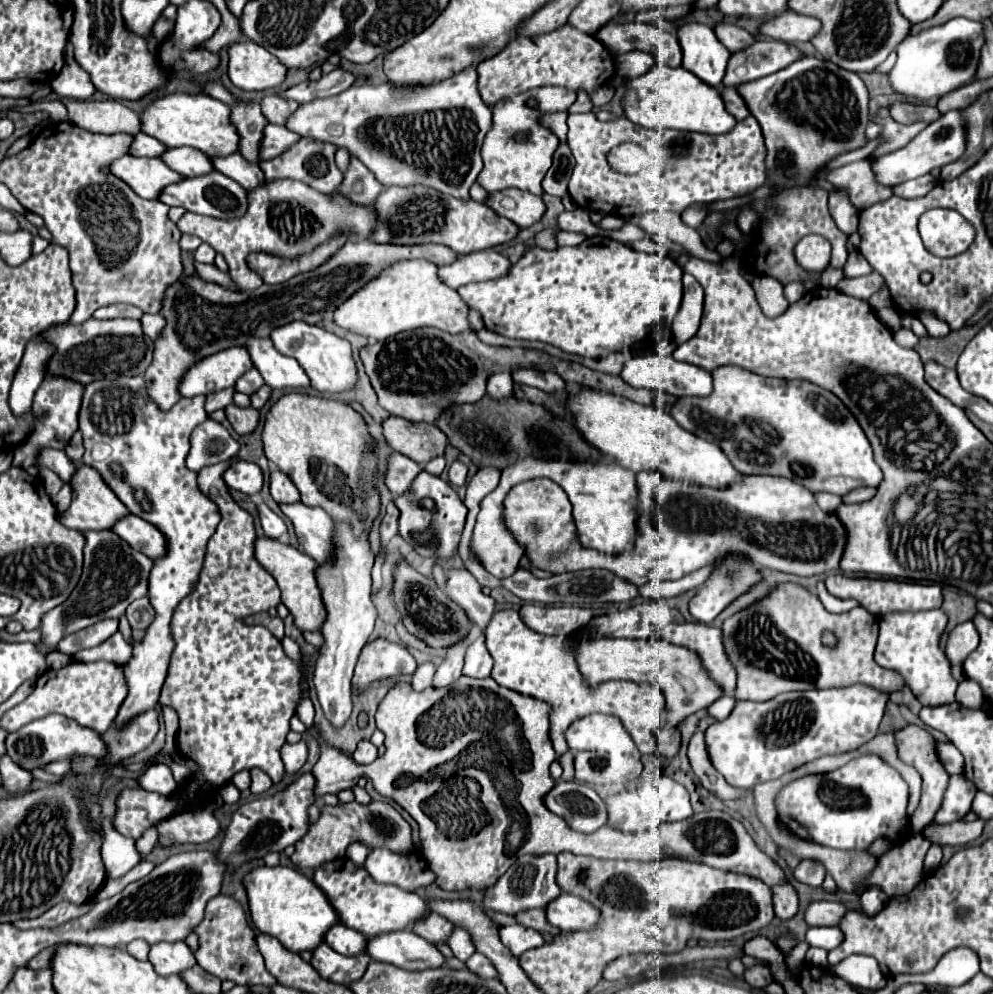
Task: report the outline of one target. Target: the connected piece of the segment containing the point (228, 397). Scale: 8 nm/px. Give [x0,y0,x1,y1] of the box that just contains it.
[206,387,234,413]

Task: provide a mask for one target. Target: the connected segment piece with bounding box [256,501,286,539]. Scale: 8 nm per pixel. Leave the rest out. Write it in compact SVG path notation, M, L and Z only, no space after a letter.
M262 501L256 503L256 509L258 509L258 517L260 517L260 525L266 533L266 537L272 537L272 539L280 539L286 535L286 525L284 521L270 511L270 507Z

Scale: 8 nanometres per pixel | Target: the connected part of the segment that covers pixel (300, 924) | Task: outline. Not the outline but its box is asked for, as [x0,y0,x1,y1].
[244,867,338,951]

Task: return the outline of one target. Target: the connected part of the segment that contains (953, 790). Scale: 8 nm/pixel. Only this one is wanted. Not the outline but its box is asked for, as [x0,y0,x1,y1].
[936,775,976,823]

